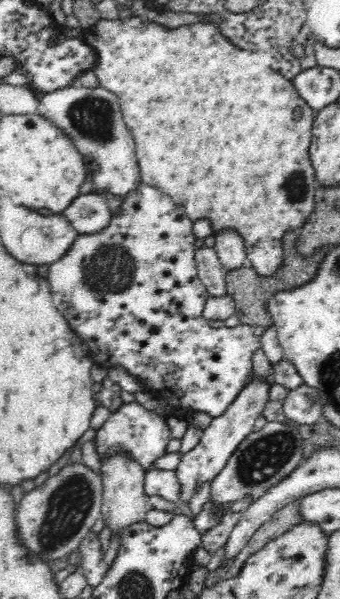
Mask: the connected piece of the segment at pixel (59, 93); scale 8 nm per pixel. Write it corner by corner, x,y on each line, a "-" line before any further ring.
72,81
43,94
39,112
58,122
74,138
76,146
85,155
89,175
93,175
94,192
101,192
107,187
123,196
142,182
133,148
133,134
123,117
117,93
103,85
79,85

